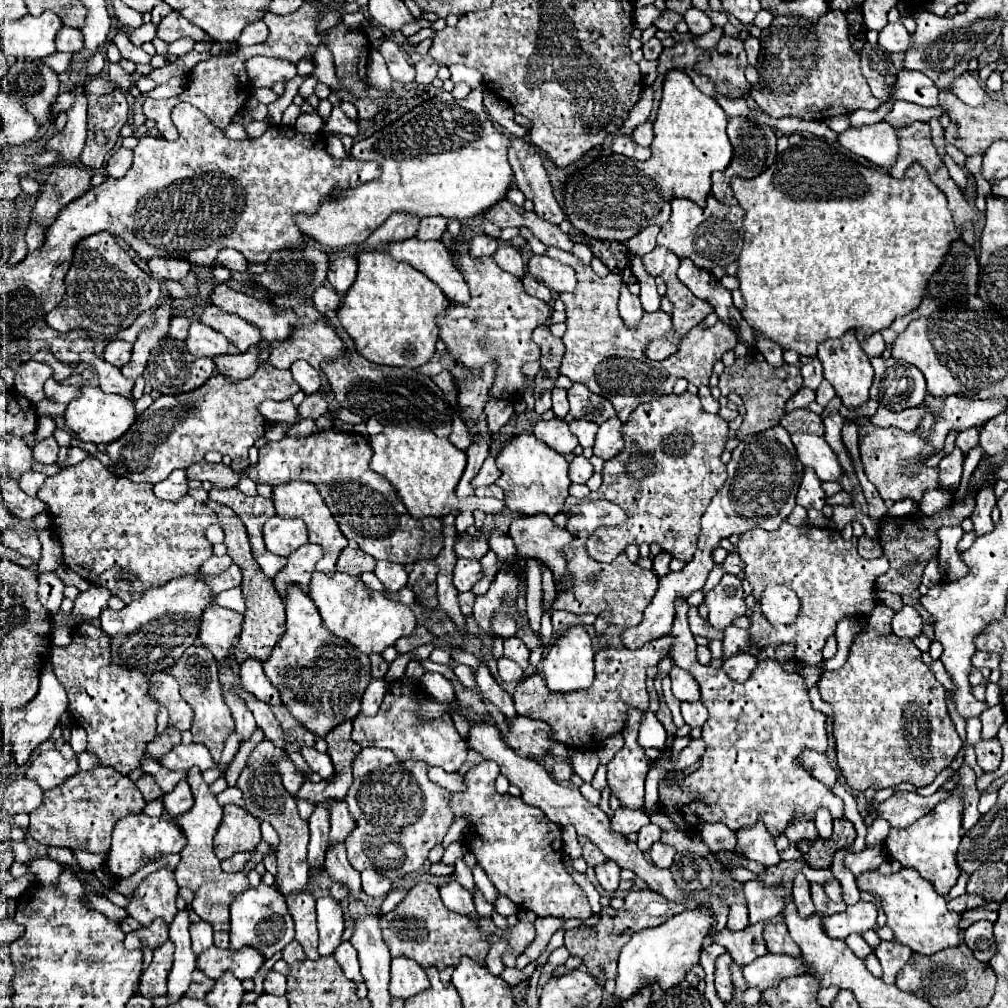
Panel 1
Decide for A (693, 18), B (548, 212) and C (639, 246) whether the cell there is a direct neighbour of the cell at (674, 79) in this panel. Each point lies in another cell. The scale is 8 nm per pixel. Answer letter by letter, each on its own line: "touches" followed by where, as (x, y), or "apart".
A: apart
B: touches (564, 211)
C: touches (641, 230)

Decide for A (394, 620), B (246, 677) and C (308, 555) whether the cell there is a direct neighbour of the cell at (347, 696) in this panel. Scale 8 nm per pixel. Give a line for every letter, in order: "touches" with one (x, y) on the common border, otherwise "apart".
A: touches (331, 630)
B: touches (271, 682)
C: touches (295, 585)

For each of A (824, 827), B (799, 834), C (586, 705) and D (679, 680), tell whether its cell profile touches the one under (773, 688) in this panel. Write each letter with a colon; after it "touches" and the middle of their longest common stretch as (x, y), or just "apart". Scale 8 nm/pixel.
A: touches (824, 808)
B: touches (795, 820)
C: touches (674, 642)
D: touches (693, 678)

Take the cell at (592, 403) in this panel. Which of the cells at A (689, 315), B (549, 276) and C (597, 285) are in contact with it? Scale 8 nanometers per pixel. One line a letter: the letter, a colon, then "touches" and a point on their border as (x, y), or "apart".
A: apart
B: apart
C: touches (598, 394)

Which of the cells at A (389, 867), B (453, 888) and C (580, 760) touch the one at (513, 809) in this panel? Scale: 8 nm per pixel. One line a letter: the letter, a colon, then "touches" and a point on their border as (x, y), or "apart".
A: touches (449, 807)
B: apart
C: apart

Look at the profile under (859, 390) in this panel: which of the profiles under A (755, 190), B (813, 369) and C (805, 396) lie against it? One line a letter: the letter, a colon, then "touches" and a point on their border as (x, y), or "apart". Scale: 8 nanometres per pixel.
A: touches (829, 338)
B: touches (821, 365)
C: apart

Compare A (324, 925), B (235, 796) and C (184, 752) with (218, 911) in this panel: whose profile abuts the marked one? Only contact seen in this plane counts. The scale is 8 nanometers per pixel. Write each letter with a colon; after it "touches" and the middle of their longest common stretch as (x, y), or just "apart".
A: apart
B: touches (218, 801)
C: touches (195, 766)

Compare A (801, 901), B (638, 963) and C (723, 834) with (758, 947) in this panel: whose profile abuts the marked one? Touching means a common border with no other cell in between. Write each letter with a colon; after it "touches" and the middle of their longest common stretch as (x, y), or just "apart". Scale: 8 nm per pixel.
A: apart
B: touches (708, 931)
C: apart

